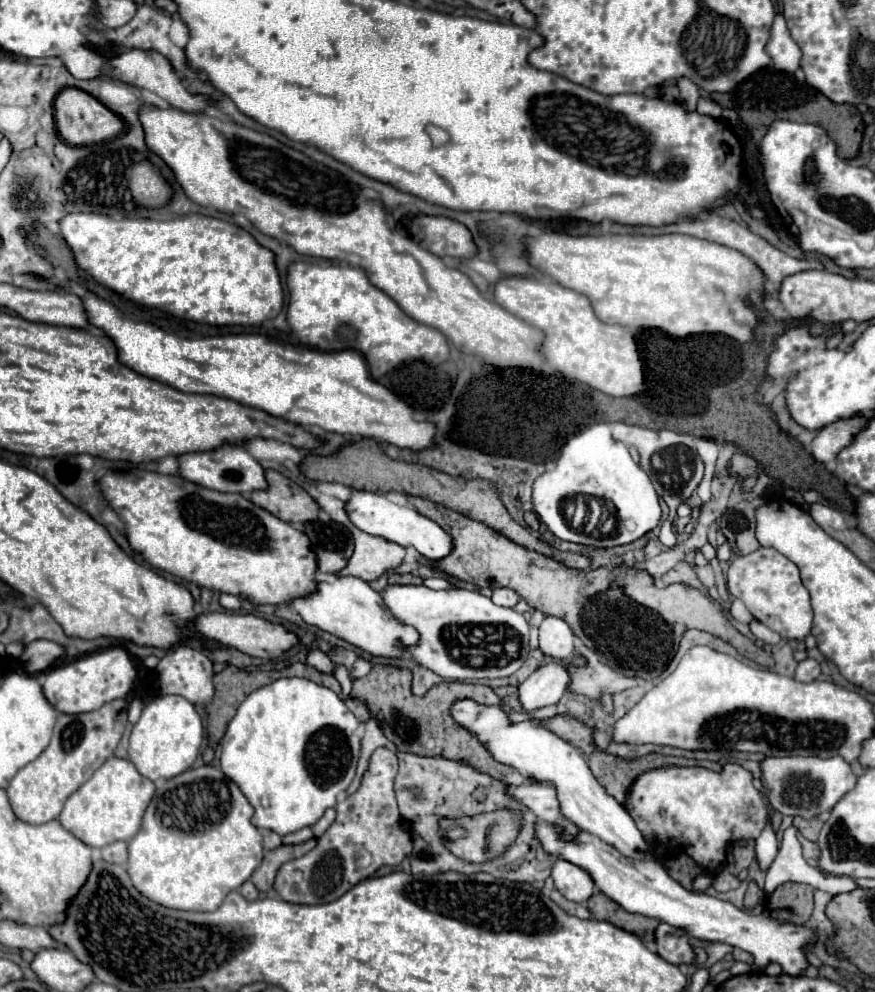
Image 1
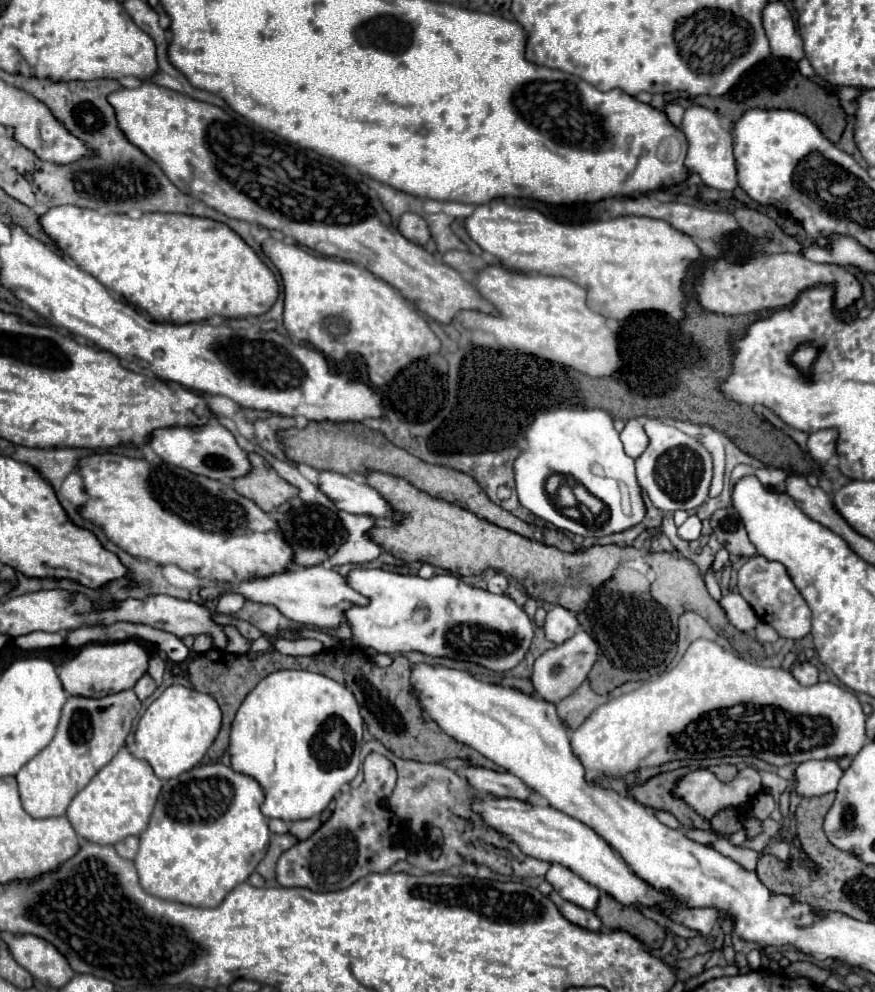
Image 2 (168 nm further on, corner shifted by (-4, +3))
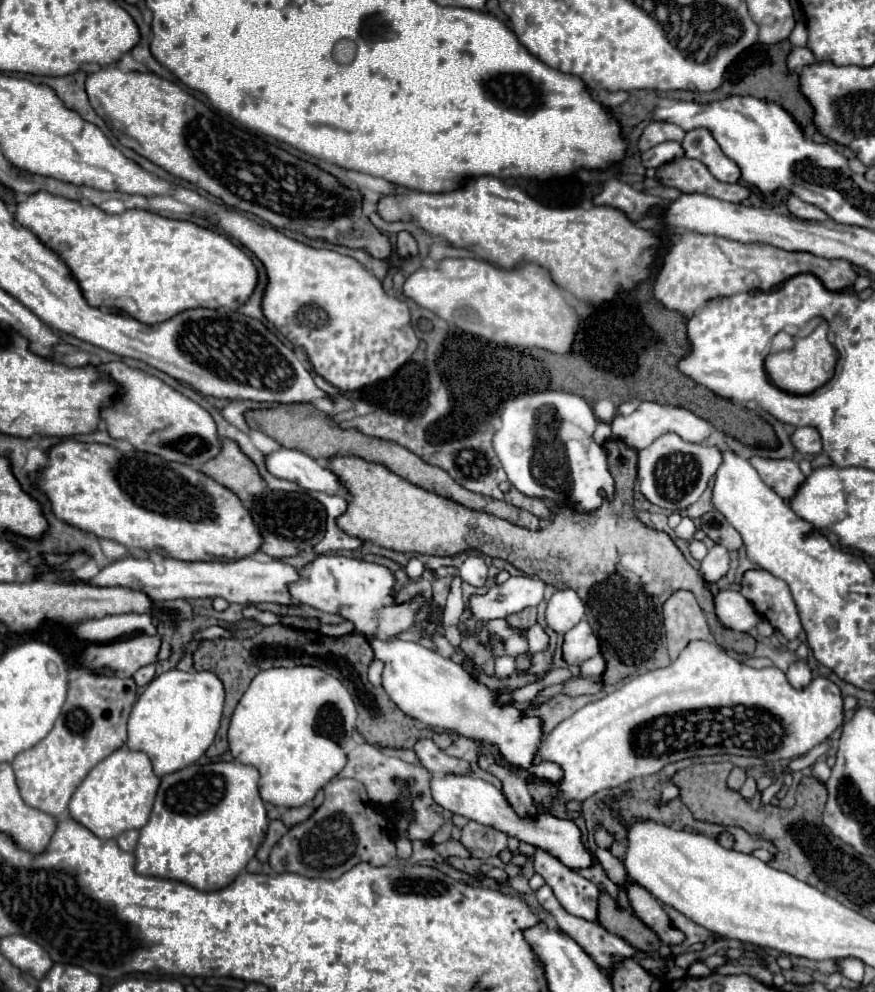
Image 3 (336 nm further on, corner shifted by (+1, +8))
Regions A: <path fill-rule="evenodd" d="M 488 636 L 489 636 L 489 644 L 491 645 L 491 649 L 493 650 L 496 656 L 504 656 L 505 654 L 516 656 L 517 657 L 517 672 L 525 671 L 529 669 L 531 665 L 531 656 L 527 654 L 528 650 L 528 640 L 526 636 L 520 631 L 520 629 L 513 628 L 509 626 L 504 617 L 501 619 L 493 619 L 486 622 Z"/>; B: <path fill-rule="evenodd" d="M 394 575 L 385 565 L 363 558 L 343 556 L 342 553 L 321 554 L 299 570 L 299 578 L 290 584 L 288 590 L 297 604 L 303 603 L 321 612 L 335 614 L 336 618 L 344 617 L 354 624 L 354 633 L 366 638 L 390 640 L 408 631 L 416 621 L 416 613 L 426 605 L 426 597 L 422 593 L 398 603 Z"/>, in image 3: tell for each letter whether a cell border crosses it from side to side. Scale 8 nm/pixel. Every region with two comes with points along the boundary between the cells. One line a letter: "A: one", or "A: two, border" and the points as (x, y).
A: one
B: one

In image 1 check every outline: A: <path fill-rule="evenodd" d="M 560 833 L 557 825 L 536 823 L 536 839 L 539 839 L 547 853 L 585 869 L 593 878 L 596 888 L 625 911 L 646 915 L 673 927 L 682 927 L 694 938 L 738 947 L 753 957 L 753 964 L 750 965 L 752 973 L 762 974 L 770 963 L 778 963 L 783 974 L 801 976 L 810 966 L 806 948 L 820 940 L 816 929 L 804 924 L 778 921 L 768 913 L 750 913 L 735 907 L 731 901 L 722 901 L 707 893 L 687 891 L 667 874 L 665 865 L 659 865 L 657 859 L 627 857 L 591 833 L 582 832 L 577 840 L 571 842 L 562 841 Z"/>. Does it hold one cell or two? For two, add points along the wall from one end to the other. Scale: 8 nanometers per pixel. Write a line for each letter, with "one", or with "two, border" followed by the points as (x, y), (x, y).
A: one

